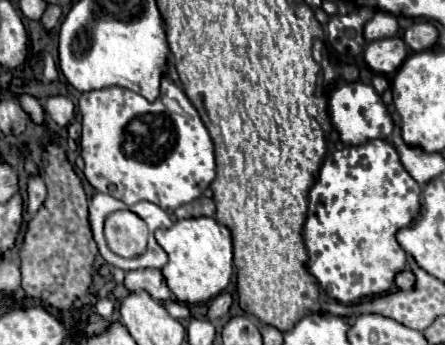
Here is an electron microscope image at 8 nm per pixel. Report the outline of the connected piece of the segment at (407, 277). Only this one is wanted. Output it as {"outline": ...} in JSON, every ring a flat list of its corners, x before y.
{"outline":[[406,269,406,271,402,271,400,275,396,275,396,285,398,285,398,289,412,291,412,289,414,289,414,285,416,285,416,279,414,279,412,271,410,271,410,269]]}

